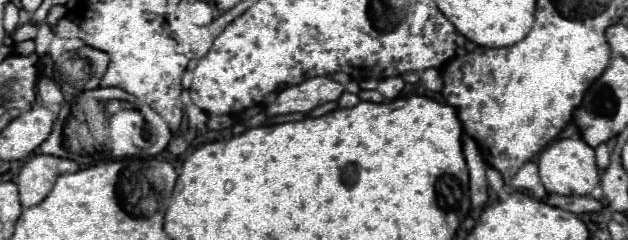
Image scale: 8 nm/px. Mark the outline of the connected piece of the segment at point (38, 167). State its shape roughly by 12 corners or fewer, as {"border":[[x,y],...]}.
{"border":[[36,153],[18,173],[24,207],[40,203],[78,163]]}

